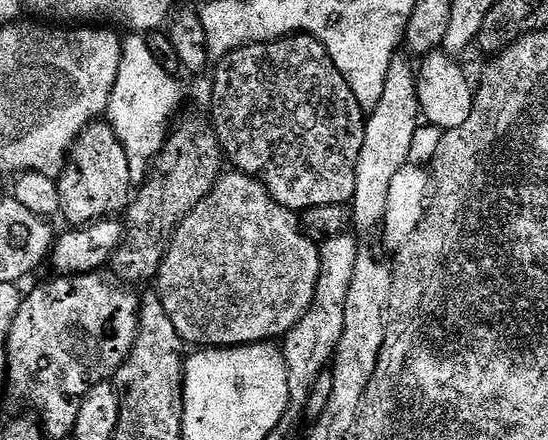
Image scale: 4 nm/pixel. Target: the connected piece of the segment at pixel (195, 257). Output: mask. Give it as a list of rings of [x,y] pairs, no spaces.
[[[240,173],[222,174],[214,185],[213,191],[187,217],[173,232],[168,248],[165,252],[165,260],[161,263],[161,268],[157,271],[155,280],[155,290],[157,296],[163,301],[163,309],[167,309],[167,317],[171,317],[171,325],[179,333],[179,337],[186,343],[194,343],[192,346],[197,349],[212,349],[214,347],[246,347],[248,343],[263,343],[276,340],[278,337],[284,337],[301,318],[307,313],[309,307],[313,304],[313,295],[316,293],[316,283],[320,275],[320,257],[318,255],[318,244],[312,243],[301,230],[301,221],[298,212],[289,211],[283,205],[275,202],[269,191],[262,185],[258,179],[252,175],[243,175]]]

